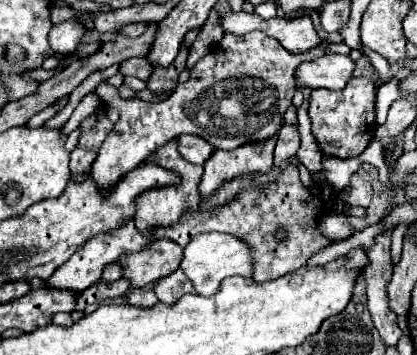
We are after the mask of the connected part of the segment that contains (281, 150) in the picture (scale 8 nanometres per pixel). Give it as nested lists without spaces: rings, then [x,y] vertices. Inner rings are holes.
[[[283,124],[279,130],[277,146],[275,146],[275,164],[281,160],[293,158],[301,146],[301,136],[299,136],[299,126],[297,124]]]

